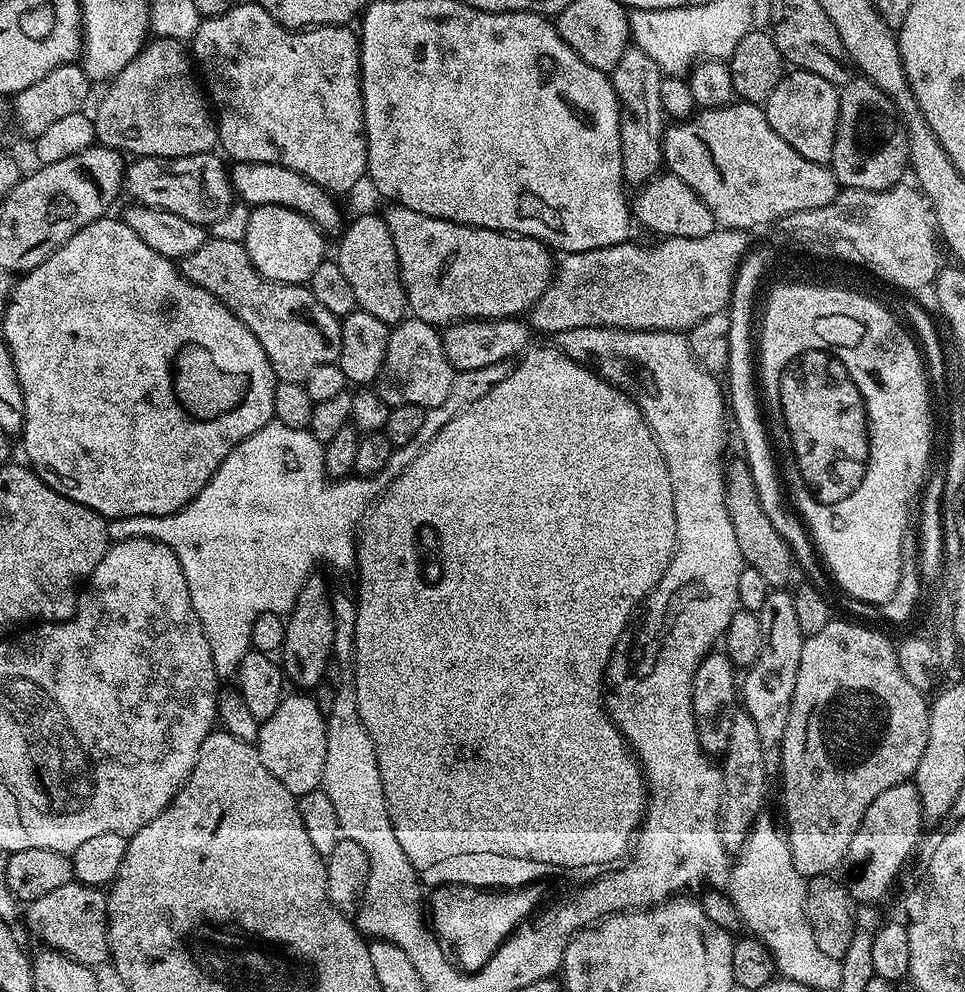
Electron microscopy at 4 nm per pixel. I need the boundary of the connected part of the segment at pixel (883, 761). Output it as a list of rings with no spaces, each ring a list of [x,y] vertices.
[[[834,618],[818,634],[807,637],[802,646],[802,662],[798,662],[798,678],[794,682],[794,698],[790,702],[790,718],[786,722],[786,734],[780,743],[780,804],[784,807],[784,820],[788,823],[786,839],[788,849],[792,855],[792,861],[798,871],[805,878],[810,876],[826,876],[835,873],[839,864],[845,863],[850,842],[854,834],[858,834],[858,826],[870,807],[870,802],[882,794],[882,790],[890,790],[890,786],[911,781],[916,774],[916,767],[922,758],[922,750],[926,750],[926,738],[928,737],[928,709],[929,701],[925,693],[914,690],[910,682],[902,675],[902,666],[898,666],[896,657],[896,644],[888,641],[880,632],[867,628],[864,624],[851,624],[848,620]]]

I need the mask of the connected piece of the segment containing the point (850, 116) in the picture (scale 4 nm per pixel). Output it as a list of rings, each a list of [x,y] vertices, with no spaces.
[[[854,78],[839,89],[837,132],[830,161],[832,173],[844,188],[886,190],[901,183],[909,171],[908,132],[894,102],[869,80]]]

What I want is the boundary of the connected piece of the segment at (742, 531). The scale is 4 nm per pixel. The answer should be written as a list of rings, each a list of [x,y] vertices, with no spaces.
[[[743,458],[729,459],[724,464],[724,497],[726,510],[730,514],[730,522],[734,526],[734,534],[738,538],[738,550],[747,567],[758,570],[762,578],[766,578],[769,589],[780,590],[792,576],[794,557],[790,546],[774,530],[774,522],[770,522],[766,510],[762,510],[762,502],[758,498],[758,490],[754,486],[754,476],[749,461]]]

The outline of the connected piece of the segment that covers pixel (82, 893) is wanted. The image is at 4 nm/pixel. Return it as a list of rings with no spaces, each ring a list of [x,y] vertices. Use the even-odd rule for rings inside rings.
[[[75,882],[58,886],[58,890],[53,890],[51,894],[42,894],[42,898],[31,901],[27,905],[28,913],[24,920],[29,930],[44,943],[41,945],[69,956],[79,964],[97,966],[109,959],[108,895],[104,888]]]

